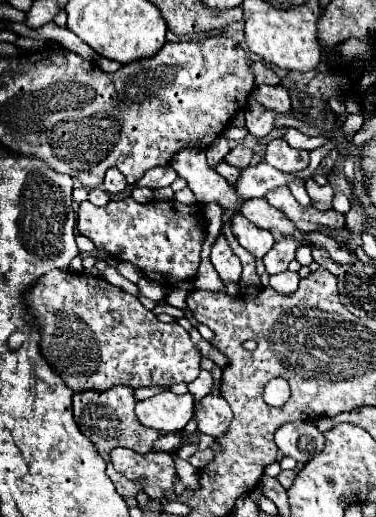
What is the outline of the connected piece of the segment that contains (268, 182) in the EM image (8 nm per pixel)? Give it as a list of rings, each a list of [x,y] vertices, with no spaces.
[[[333,138],[328,146],[318,148],[310,156],[310,166],[300,172],[278,172],[268,162],[260,162],[256,166],[248,166],[246,170],[240,170],[240,176],[236,180],[236,192],[242,200],[250,198],[264,198],[268,190],[276,186],[290,186],[296,180],[308,180],[314,176],[316,168],[320,166],[320,160],[337,147],[337,139]]]

